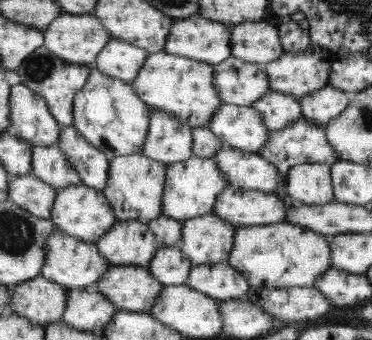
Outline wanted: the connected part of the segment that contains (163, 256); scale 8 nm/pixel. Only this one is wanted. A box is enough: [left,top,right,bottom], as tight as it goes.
[148,247,193,286]

